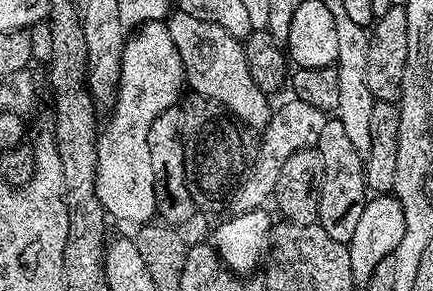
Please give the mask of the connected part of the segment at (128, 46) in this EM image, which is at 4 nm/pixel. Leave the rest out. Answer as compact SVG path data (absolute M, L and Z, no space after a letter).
M148 21L142 24L138 31L139 35L133 36L132 39L130 36L123 44L119 86L113 96L115 112L112 113L107 128L104 131L102 128L97 135L95 188L103 210L112 220L124 219L127 223L135 223L134 225L146 225L157 215L153 161L149 158L149 125L153 125L153 121L162 111L180 102L185 91L185 74L181 57L177 53L177 45L173 45L173 37L169 37L166 22Z

